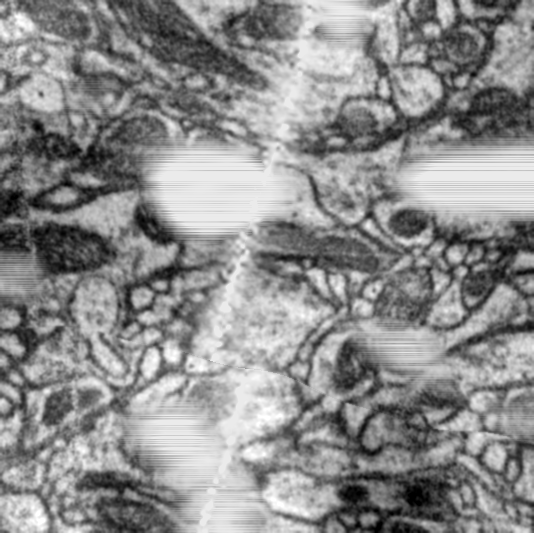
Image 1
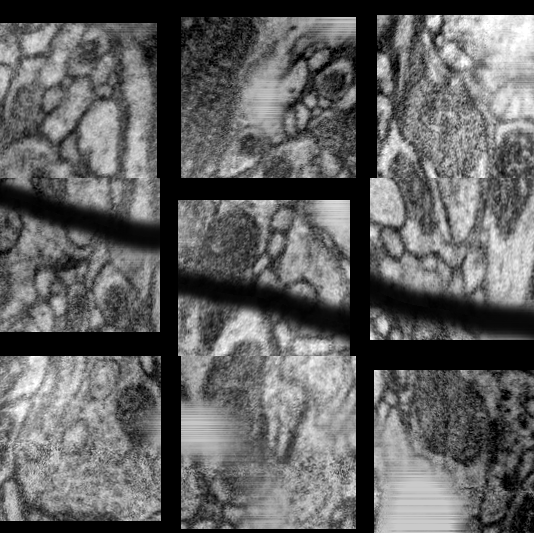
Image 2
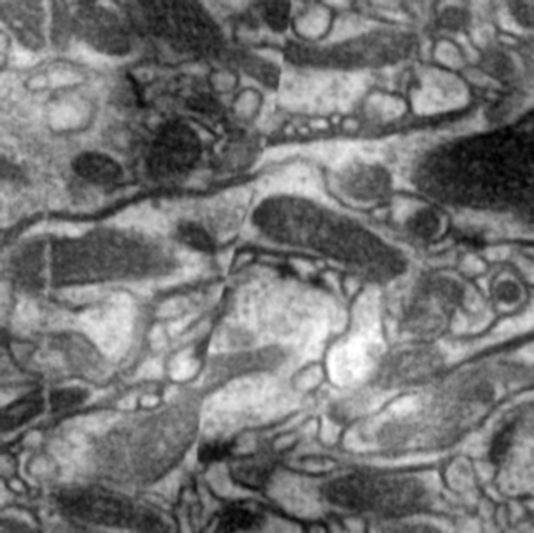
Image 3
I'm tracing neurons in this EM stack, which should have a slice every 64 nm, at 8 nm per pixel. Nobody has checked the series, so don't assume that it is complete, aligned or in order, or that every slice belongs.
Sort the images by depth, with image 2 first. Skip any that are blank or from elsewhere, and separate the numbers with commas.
2, 3, 1

